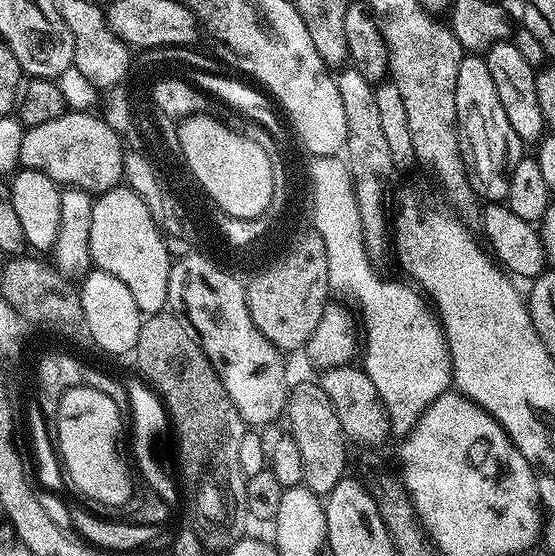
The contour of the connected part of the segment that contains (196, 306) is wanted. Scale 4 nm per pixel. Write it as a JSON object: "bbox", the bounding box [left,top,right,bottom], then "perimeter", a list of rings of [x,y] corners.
{"bbox":[167,255,289,426],"perimeter":[[[180,255],[171,265],[167,308],[176,314],[185,313],[191,331],[198,336],[203,353],[217,370],[229,398],[233,398],[233,406],[237,406],[244,425],[262,426],[278,421],[284,415],[289,379],[287,380],[287,368],[283,365],[284,353],[275,348],[273,342],[269,342],[269,338],[257,330],[257,326],[253,326],[253,318],[243,307],[243,293],[240,292],[240,283],[233,281],[231,276],[216,272],[215,268],[207,264],[206,258],[190,259]]]}

